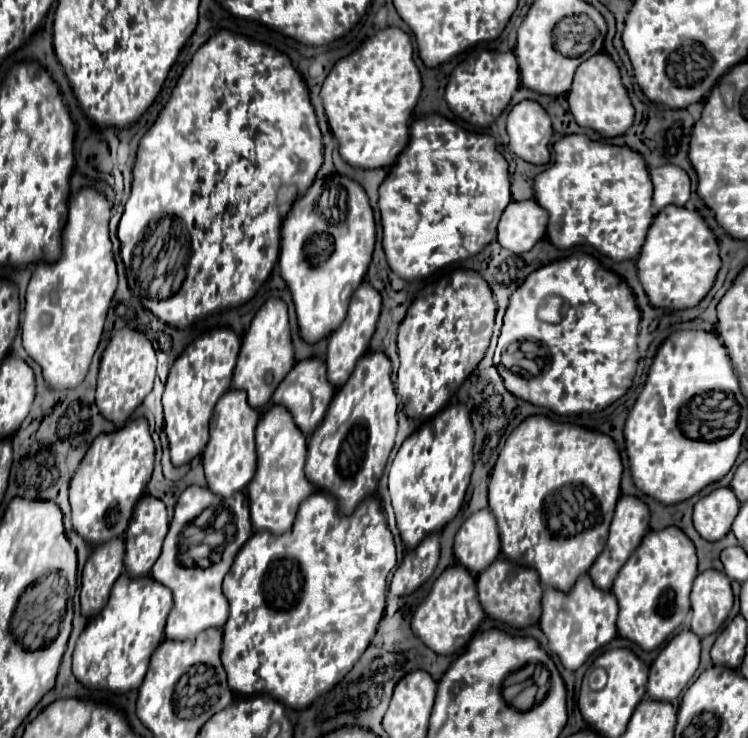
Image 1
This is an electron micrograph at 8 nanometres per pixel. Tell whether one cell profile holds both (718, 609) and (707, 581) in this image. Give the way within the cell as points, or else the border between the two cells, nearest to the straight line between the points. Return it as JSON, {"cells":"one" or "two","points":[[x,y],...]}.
{"cells":"one","points":[[727,589]]}

